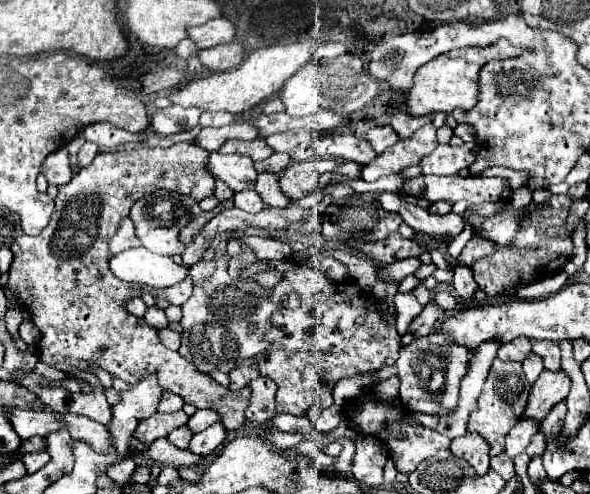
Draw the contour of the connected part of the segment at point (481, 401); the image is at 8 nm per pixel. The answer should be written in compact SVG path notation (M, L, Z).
M500 358L492 362L484 390L478 396L478 408L476 412L470 414L470 420L468 420L468 430L478 432L488 440L488 444L492 446L490 448L492 456L498 456L504 450L504 436L520 420L526 408L528 392L530 392L530 382L526 382L520 362L502 362Z

